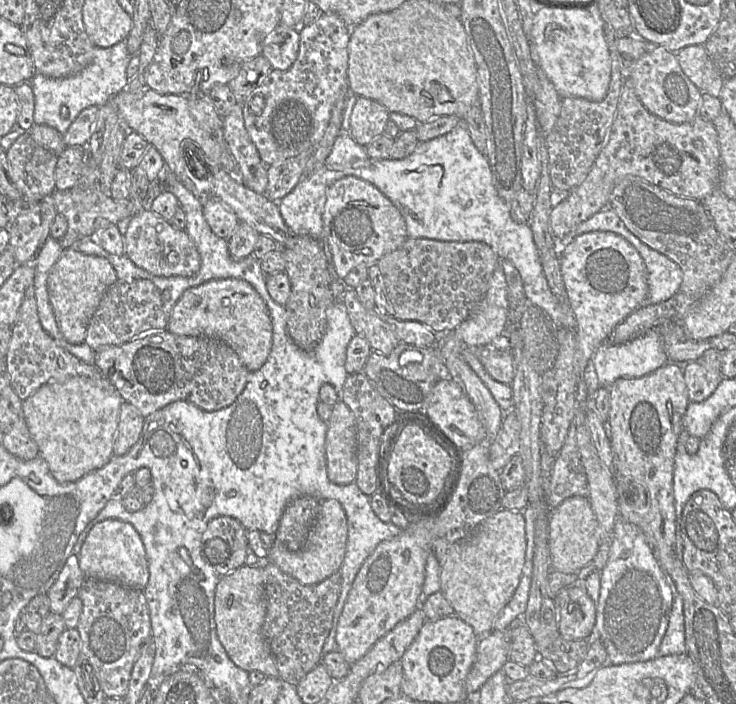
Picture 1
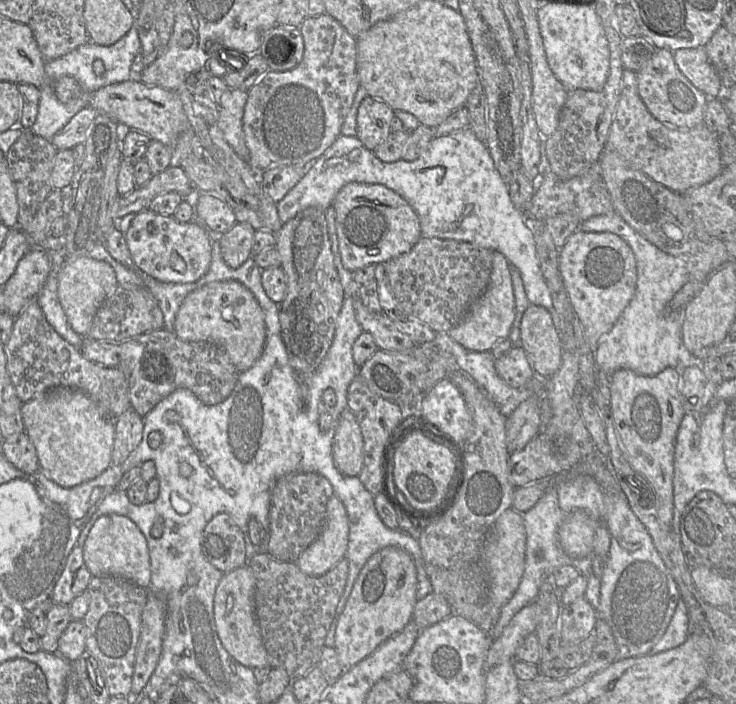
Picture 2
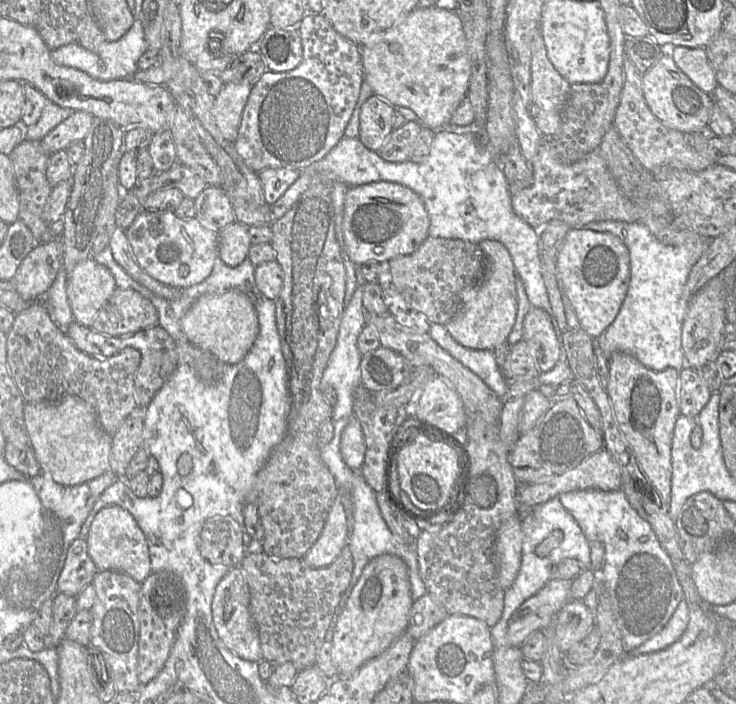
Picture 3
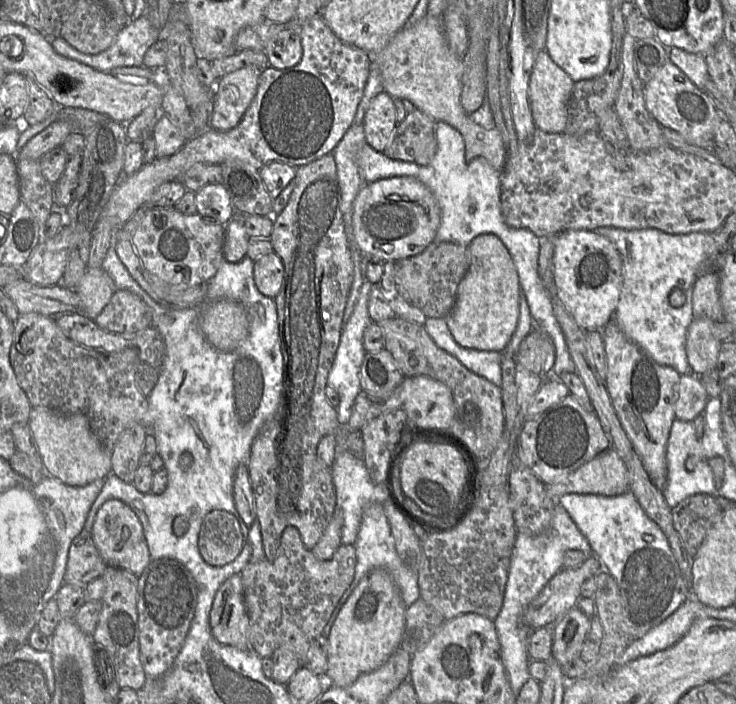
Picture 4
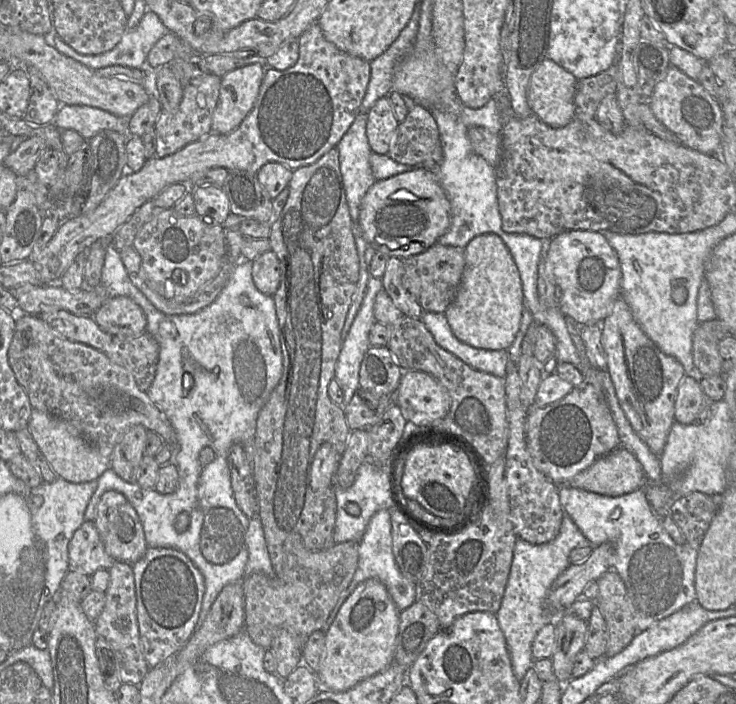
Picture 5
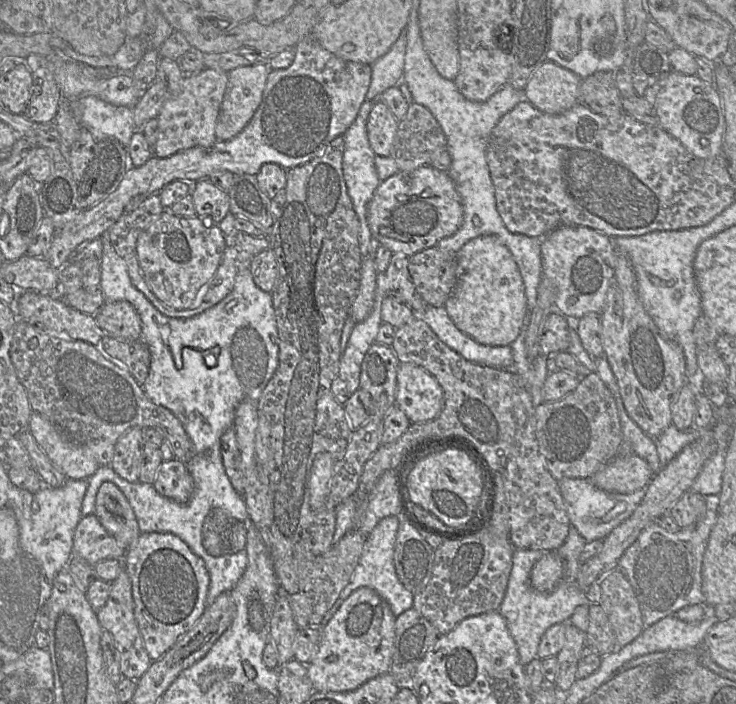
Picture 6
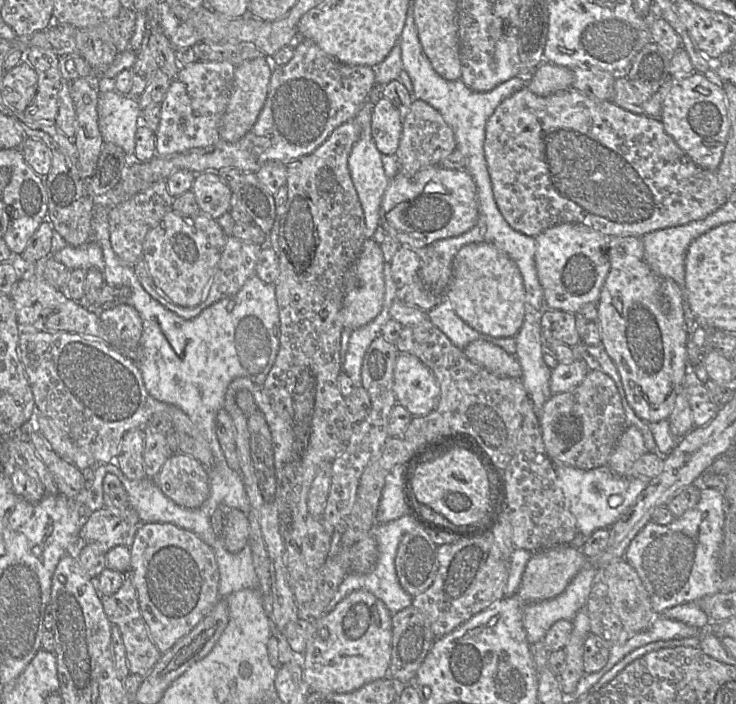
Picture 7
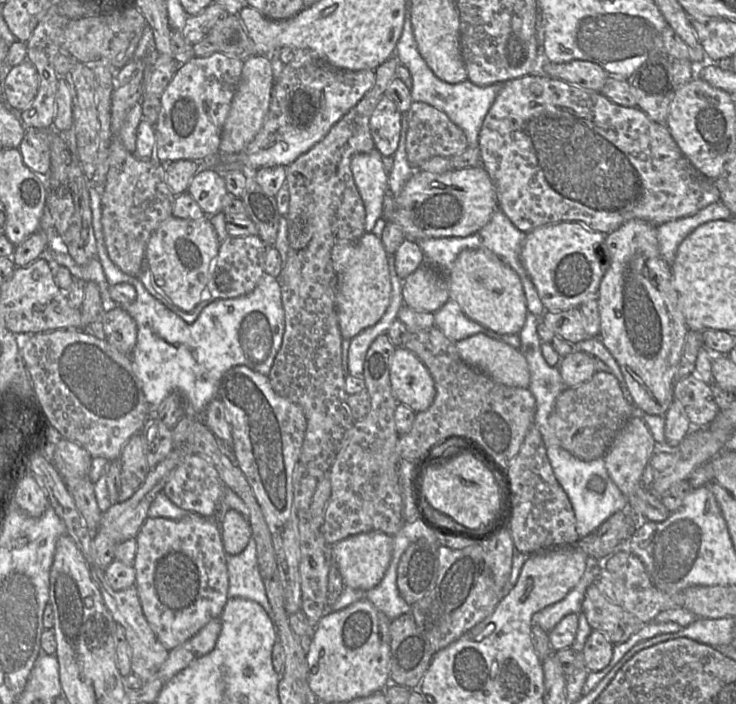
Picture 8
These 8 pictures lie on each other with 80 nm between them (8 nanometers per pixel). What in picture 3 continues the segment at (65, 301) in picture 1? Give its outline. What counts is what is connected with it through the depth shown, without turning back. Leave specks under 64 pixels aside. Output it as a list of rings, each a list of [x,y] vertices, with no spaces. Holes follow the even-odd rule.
[[[91,257],[67,274],[66,293],[74,320],[90,327],[116,289],[110,270]]]

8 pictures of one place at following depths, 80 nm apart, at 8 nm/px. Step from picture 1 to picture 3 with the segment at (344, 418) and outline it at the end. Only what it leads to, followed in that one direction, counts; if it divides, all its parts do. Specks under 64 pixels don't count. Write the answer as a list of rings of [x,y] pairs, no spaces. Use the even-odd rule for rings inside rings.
[[[353,415],[341,434],[340,452],[345,464],[359,471],[365,458],[365,439],[359,420]]]

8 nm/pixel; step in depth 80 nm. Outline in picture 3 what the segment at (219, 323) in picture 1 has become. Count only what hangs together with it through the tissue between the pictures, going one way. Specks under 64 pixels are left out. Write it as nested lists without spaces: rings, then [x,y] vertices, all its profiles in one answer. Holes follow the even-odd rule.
[[[236,289],[199,297],[182,317],[180,327],[191,344],[210,352],[226,365],[241,362],[259,332],[258,317],[251,299]]]

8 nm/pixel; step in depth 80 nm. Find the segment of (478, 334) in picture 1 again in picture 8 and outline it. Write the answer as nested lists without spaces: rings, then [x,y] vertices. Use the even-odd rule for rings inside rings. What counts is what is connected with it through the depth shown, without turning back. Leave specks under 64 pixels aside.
[[[467,249],[462,251],[454,264],[450,268],[448,272],[443,272],[448,280],[449,280],[449,290],[450,290],[450,301],[455,302],[458,307],[462,310],[462,312],[471,320],[477,322],[478,324],[484,326],[485,328],[491,329],[492,331],[498,334],[519,334],[521,329],[523,328],[526,317],[528,314],[527,306],[526,306],[526,297],[524,293],[524,289],[518,274],[503,260],[501,260],[497,255],[487,249]]]

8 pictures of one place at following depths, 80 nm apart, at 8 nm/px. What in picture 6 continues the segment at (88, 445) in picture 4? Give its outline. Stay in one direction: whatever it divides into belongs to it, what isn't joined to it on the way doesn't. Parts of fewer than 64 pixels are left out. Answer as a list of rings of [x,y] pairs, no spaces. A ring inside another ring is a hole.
[[[32,413],[28,430],[68,479],[88,479],[100,467],[85,448],[71,440],[49,419],[39,413]]]

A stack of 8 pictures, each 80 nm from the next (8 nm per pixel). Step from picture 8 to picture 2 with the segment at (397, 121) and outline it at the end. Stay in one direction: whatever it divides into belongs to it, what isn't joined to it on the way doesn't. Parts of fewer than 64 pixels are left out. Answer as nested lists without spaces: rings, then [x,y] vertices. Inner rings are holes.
[[[367,96],[358,107],[357,138],[373,152],[391,133],[394,110],[382,100]]]

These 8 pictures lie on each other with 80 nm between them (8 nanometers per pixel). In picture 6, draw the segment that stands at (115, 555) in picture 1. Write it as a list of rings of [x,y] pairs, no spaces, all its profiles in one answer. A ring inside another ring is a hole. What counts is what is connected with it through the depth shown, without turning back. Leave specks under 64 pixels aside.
[[[104,482],[96,498],[95,515],[118,545],[128,550],[141,534],[135,513],[124,493],[112,482]]]

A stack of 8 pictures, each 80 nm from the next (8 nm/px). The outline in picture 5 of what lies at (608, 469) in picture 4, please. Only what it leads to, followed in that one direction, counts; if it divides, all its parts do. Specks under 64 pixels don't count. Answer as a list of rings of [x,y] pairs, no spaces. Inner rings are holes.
[[[619,446],[565,484],[600,495],[618,497],[644,488],[647,476],[635,455]]]

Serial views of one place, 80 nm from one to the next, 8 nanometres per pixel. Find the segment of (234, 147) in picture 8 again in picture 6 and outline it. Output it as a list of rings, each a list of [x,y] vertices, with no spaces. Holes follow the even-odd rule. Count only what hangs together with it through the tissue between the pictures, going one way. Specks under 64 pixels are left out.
[[[266,63],[240,66],[228,73],[228,82],[217,118],[217,140],[227,141],[239,134],[262,101],[270,67]]]

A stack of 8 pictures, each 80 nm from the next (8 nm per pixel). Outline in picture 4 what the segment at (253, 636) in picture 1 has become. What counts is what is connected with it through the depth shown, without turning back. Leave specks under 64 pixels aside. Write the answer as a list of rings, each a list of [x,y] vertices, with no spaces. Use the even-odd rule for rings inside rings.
[[[241,574],[228,578],[217,590],[209,622],[214,638],[223,645],[241,650],[250,649],[249,617],[244,602]]]

